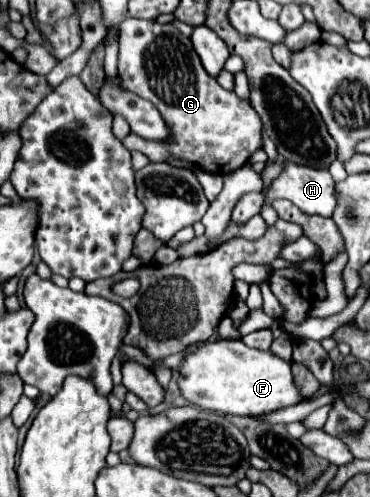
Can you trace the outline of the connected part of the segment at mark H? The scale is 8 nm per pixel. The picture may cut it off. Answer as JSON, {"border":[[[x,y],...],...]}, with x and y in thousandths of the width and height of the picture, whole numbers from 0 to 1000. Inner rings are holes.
{"border":[[[751,318],[751,326],[762,326],[762,346],[735,362],[716,410],[735,412],[738,402],[749,398],[773,400],[795,406],[827,431],[859,431],[876,439],[897,439],[903,419],[908,419],[908,370],[903,370],[892,346],[838,338],[838,334],[811,334],[811,330],[778,326],[768,318]]]}

